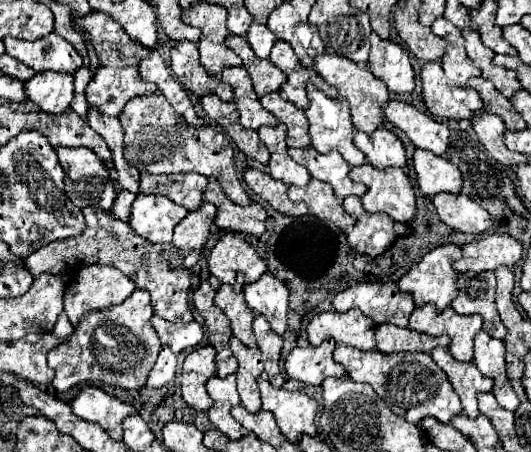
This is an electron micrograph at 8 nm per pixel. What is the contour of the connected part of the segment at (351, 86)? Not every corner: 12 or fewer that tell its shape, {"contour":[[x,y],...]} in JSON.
{"contour":[[318,55],[314,69],[350,103],[352,125],[380,127],[388,89],[366,65]]}

